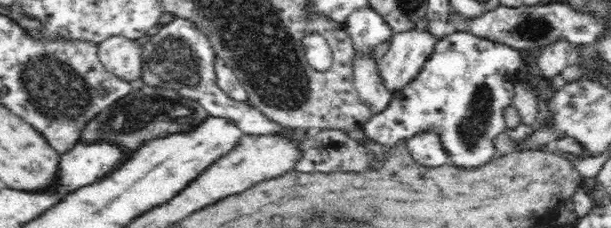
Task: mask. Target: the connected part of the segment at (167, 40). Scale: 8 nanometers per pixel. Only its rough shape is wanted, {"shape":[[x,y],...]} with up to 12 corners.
{"shape":[[175,17],[142,54],[142,80],[244,134],[287,133],[218,85],[211,42]]}

